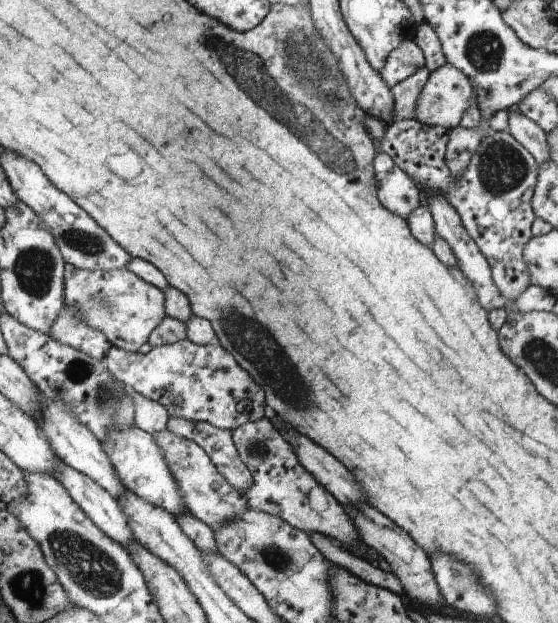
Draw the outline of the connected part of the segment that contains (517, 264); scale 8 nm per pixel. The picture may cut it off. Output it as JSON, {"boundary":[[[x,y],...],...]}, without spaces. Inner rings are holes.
{"boundary":[[[402,119],[388,125],[388,130],[382,140],[379,140],[379,145],[384,153],[389,154],[390,158],[393,158],[403,171],[406,171],[406,174],[418,179],[415,182],[442,192],[447,201],[458,211],[467,233],[486,257],[494,284],[506,298],[515,299],[531,284],[527,266],[523,261],[523,250],[526,243],[533,237],[531,226],[536,216],[531,205],[531,198],[537,183],[539,164],[508,130],[492,131],[480,141],[463,174],[452,174],[445,161],[449,131],[438,125],[419,123],[416,119]]]}

